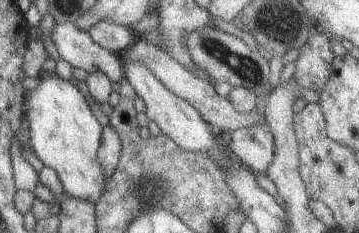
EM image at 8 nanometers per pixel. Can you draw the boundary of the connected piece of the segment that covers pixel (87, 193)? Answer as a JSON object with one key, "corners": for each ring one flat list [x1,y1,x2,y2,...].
{"corners":[[42,72,36,78,36,86,32,90,24,90,24,120,28,122,30,148,44,166,56,170,62,192,76,200,94,204,106,186,102,166,96,162,102,142,102,126,92,116,84,96,68,80,62,80,50,72]]}

